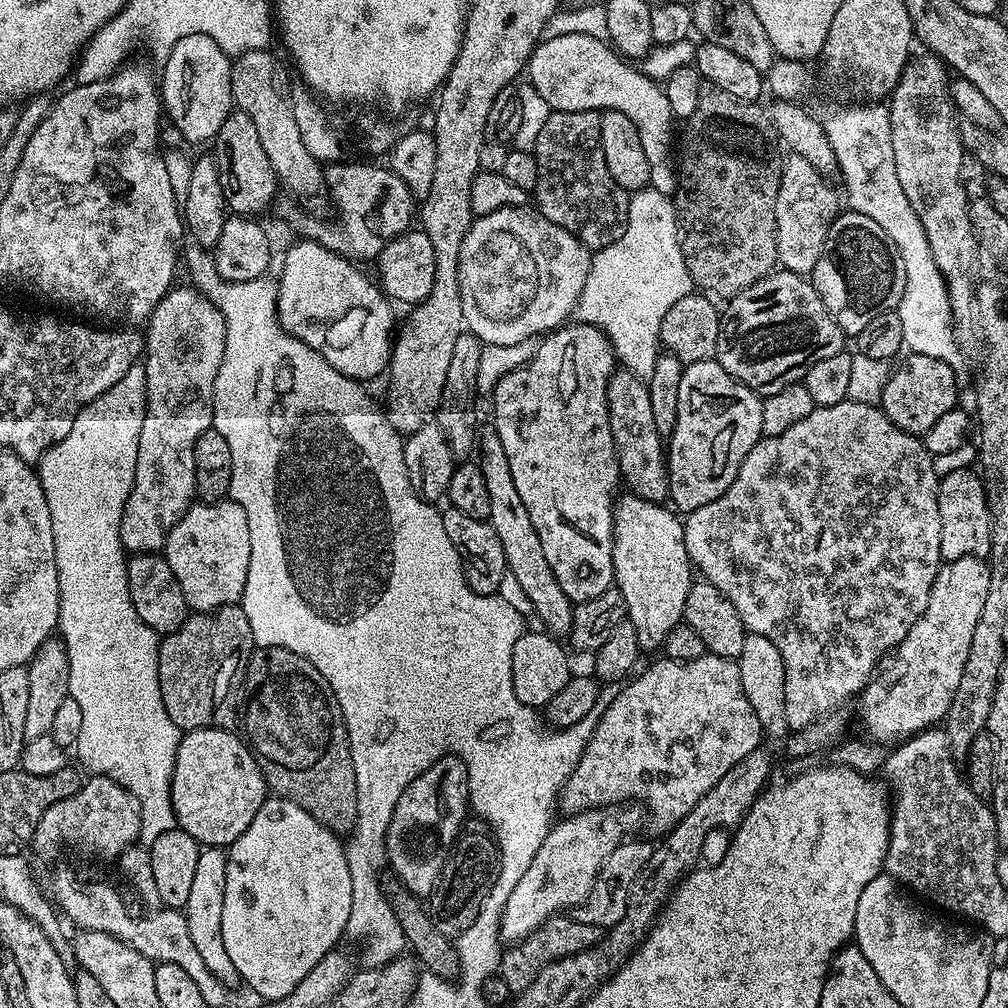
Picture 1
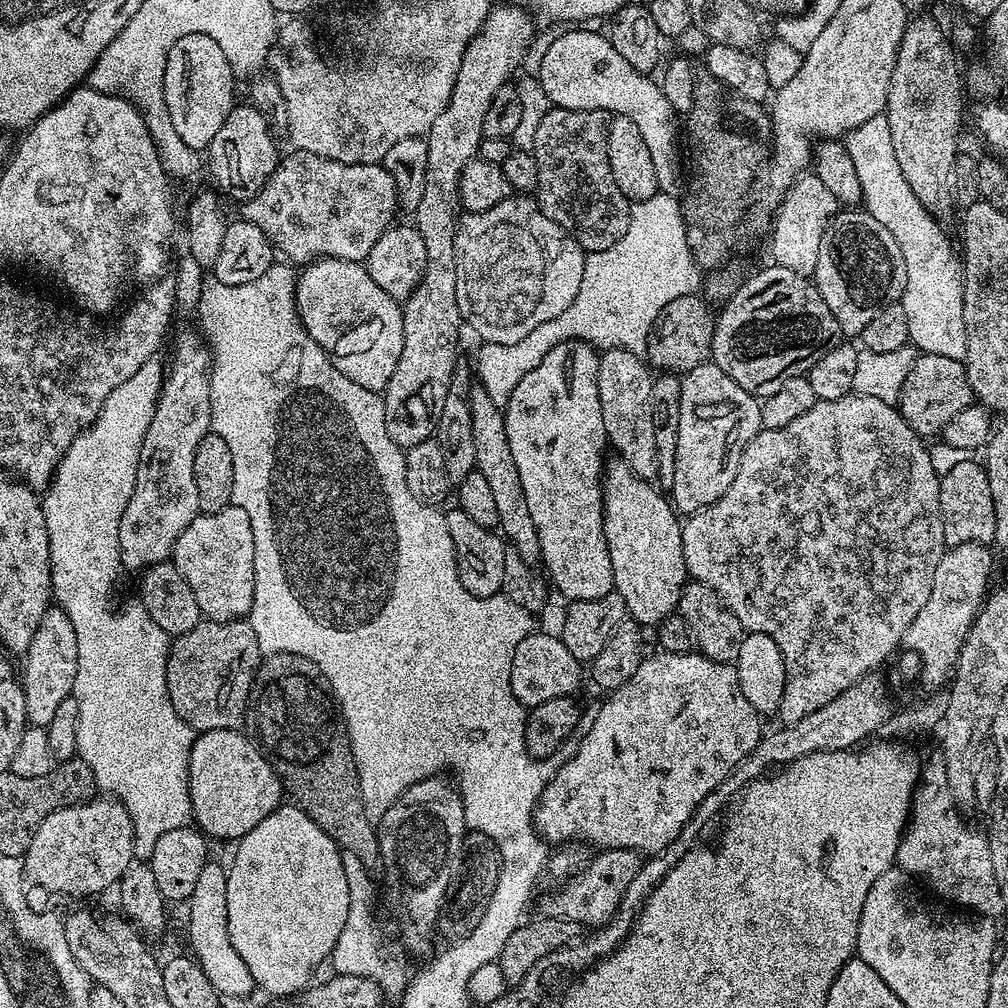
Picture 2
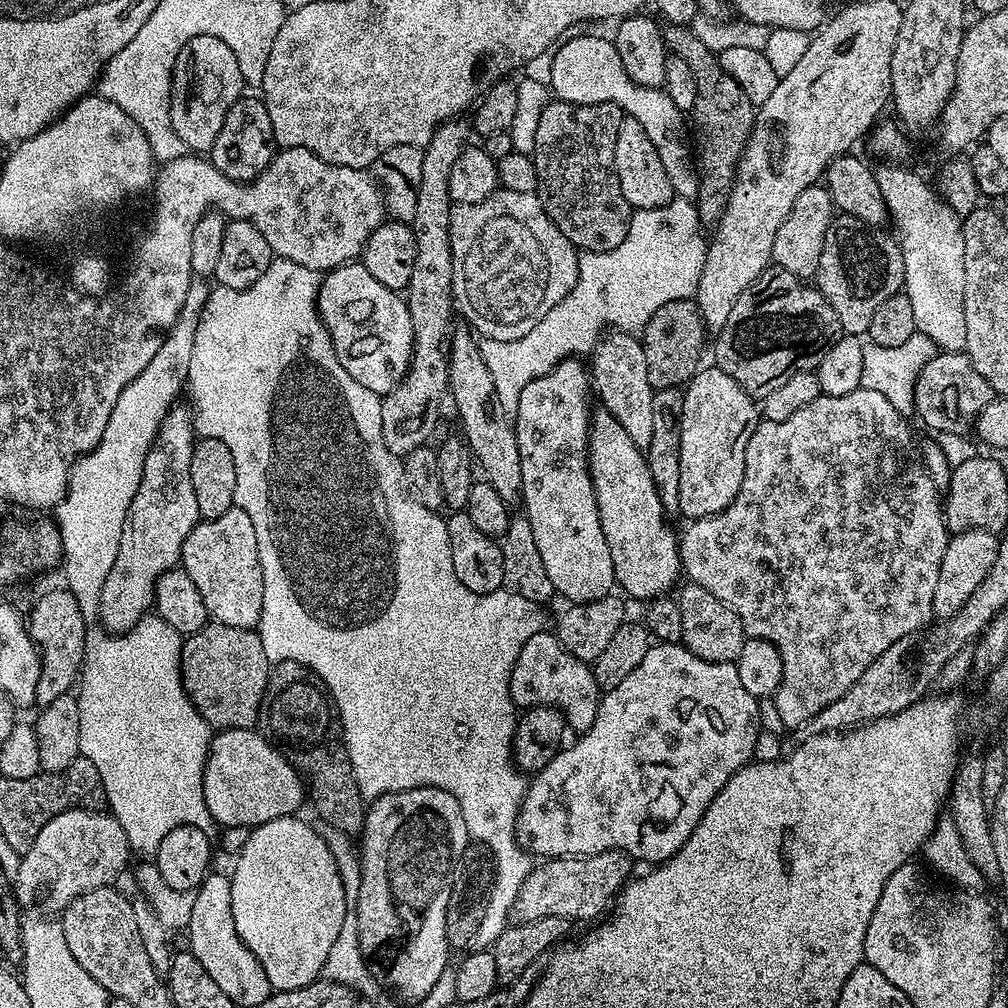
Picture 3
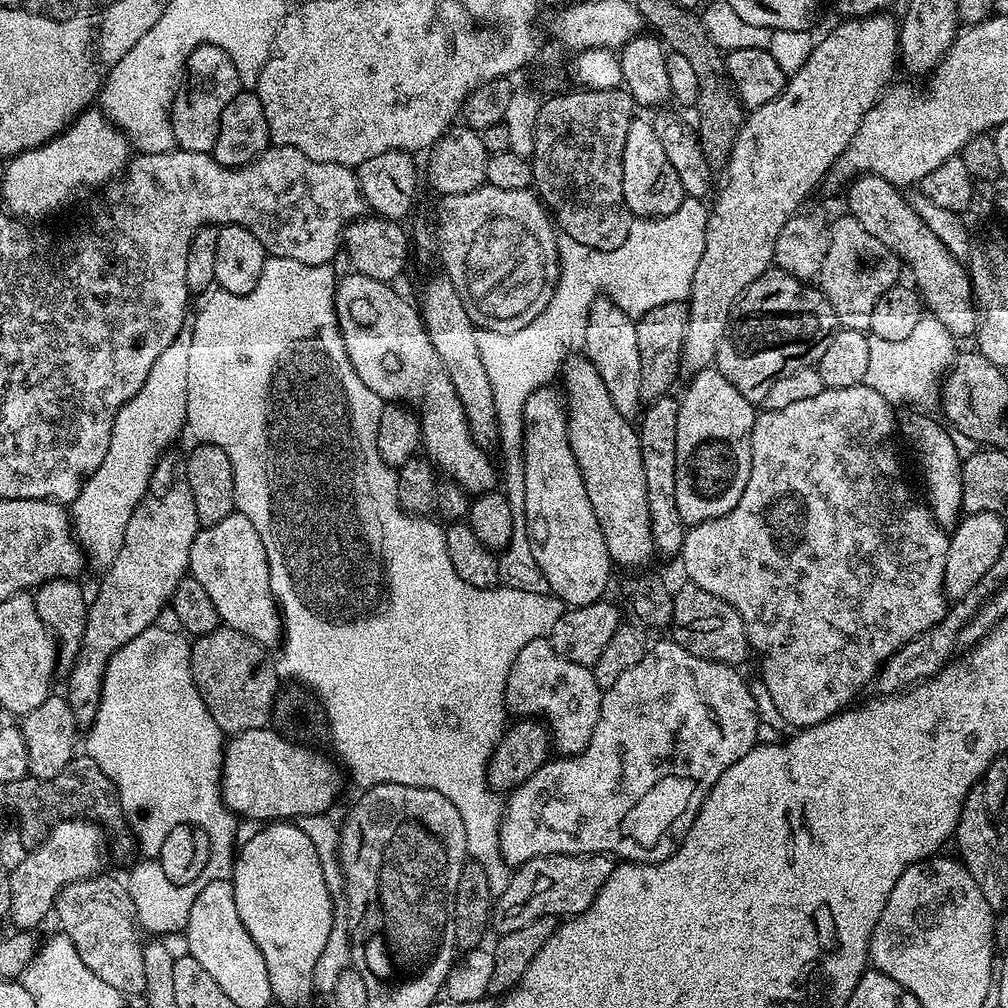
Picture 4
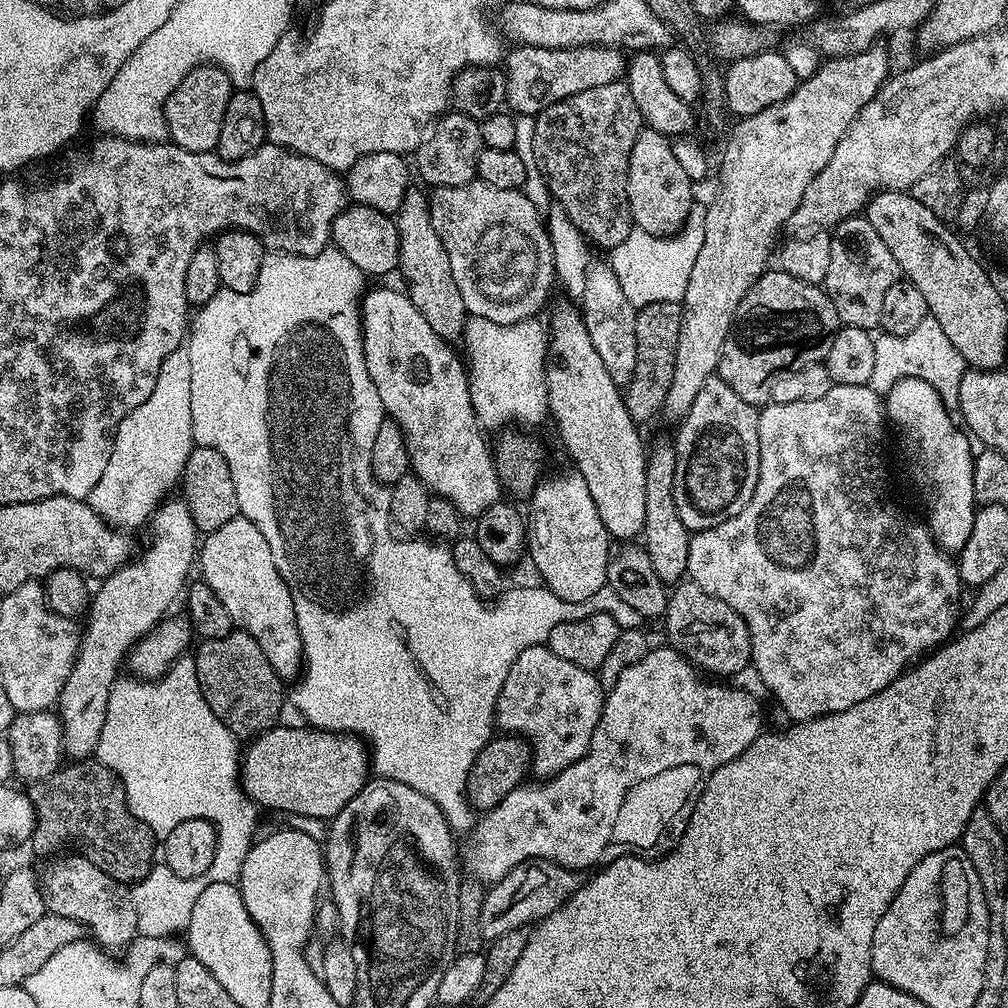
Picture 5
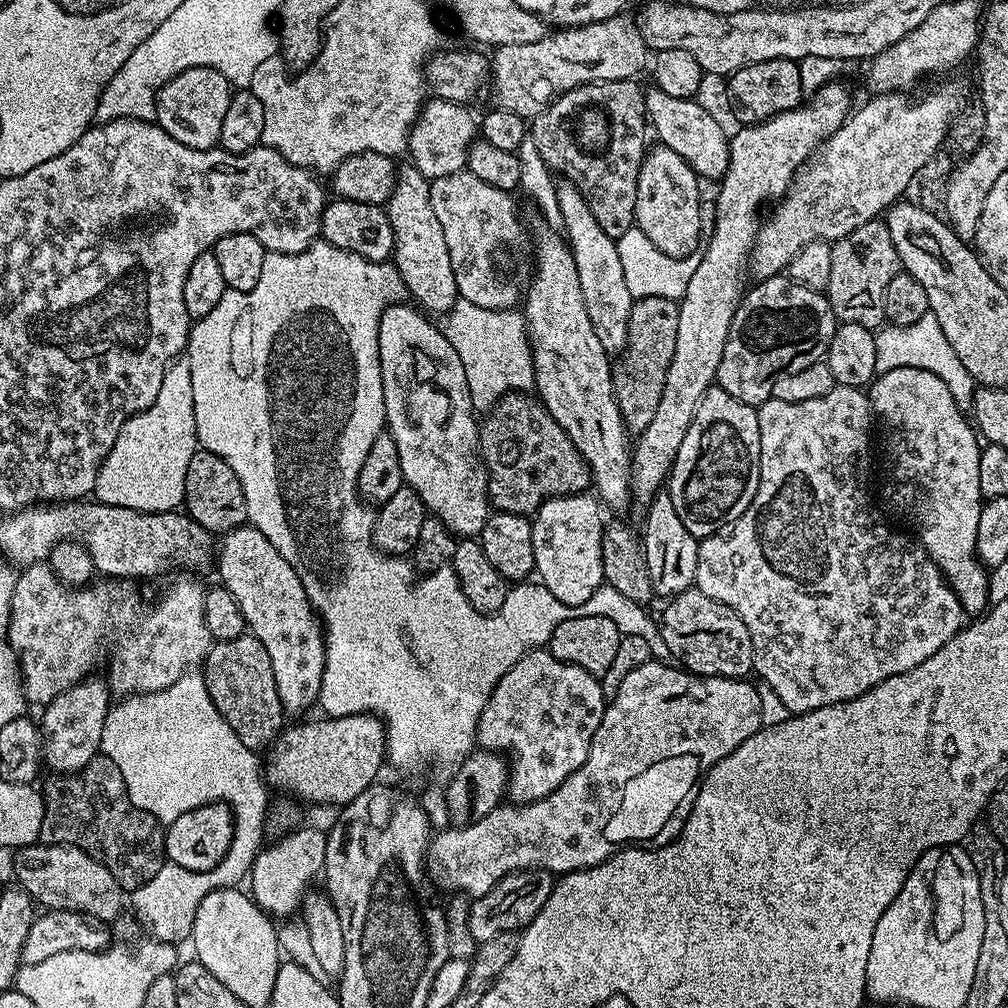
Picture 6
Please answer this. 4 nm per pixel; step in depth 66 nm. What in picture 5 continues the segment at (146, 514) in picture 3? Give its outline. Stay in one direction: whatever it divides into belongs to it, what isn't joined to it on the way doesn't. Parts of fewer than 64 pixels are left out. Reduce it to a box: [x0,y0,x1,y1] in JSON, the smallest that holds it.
[58,499,198,761]

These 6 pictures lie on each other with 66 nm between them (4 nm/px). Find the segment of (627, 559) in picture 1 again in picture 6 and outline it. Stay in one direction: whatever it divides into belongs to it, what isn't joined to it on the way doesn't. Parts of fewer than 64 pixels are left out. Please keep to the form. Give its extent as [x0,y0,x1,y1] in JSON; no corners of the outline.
[522,226,633,508]

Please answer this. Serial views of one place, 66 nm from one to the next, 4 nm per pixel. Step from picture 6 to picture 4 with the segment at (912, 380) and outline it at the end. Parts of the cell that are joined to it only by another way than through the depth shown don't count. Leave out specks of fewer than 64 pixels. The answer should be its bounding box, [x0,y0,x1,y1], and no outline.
[902,412,962,530]

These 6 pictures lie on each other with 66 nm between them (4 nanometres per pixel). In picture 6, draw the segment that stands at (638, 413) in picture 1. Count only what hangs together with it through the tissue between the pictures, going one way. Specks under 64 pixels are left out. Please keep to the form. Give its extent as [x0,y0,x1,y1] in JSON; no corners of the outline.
[556,182,634,354]

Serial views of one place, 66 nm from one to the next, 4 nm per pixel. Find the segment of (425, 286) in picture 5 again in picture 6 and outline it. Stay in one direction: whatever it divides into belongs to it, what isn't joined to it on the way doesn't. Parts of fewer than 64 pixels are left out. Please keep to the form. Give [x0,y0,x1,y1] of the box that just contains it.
[386,162,458,314]

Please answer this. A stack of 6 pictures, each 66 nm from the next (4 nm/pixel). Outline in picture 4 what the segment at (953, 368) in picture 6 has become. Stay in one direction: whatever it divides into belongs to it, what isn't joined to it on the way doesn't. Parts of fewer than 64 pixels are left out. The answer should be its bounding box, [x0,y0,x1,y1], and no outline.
[863,316,956,406]

